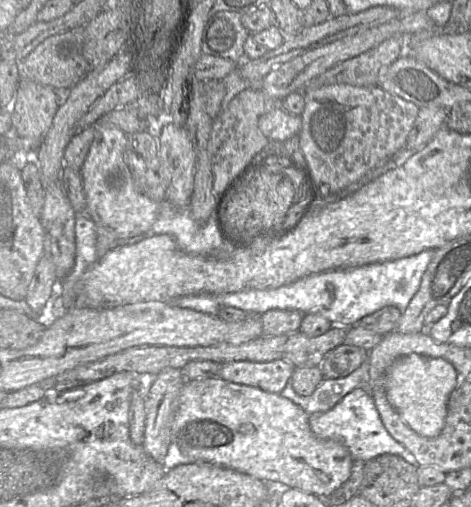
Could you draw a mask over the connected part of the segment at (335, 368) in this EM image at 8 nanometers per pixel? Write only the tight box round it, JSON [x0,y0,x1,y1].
[320,344,368,379]

